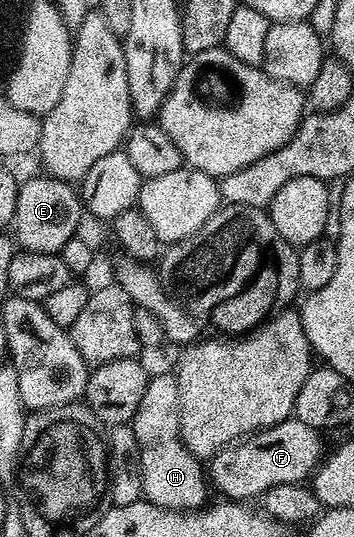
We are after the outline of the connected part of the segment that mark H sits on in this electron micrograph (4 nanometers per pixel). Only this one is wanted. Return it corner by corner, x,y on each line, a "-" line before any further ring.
153,374
146,385
146,393
142,393
142,401
138,405
138,413
133,417
130,426
134,429
134,437
138,437
138,449
142,457
143,498
149,503
165,507
171,511
195,511
207,504
210,483
201,460
188,452
188,447
180,439
180,402
178,401
178,381
175,374

